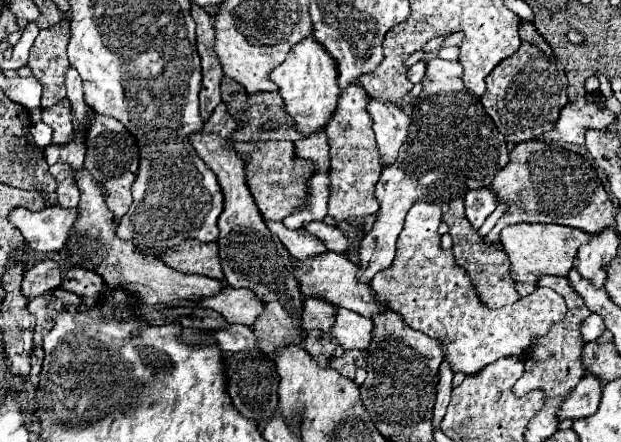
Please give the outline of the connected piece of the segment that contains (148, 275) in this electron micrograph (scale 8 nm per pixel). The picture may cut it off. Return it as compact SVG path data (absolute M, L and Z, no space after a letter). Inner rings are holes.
M73 120L73 126L75 126L75 138L67 146L45 148L45 158L49 164L67 162L73 168L75 182L81 192L81 200L77 206L79 210L77 224L73 224L73 232L69 232L69 240L65 244L67 254L69 254L69 264L97 272L109 288L127 290L143 304L159 304L159 302L173 302L173 300L201 300L201 298L217 294L223 288L219 280L211 280L199 274L181 274L161 264L161 260L157 260L155 256L149 256L137 250L137 246L131 240L121 240L117 236L117 220L105 204L105 194L99 188L99 184L93 180L89 170L85 170L83 166L85 152L87 152L85 128L81 126L79 120Z

